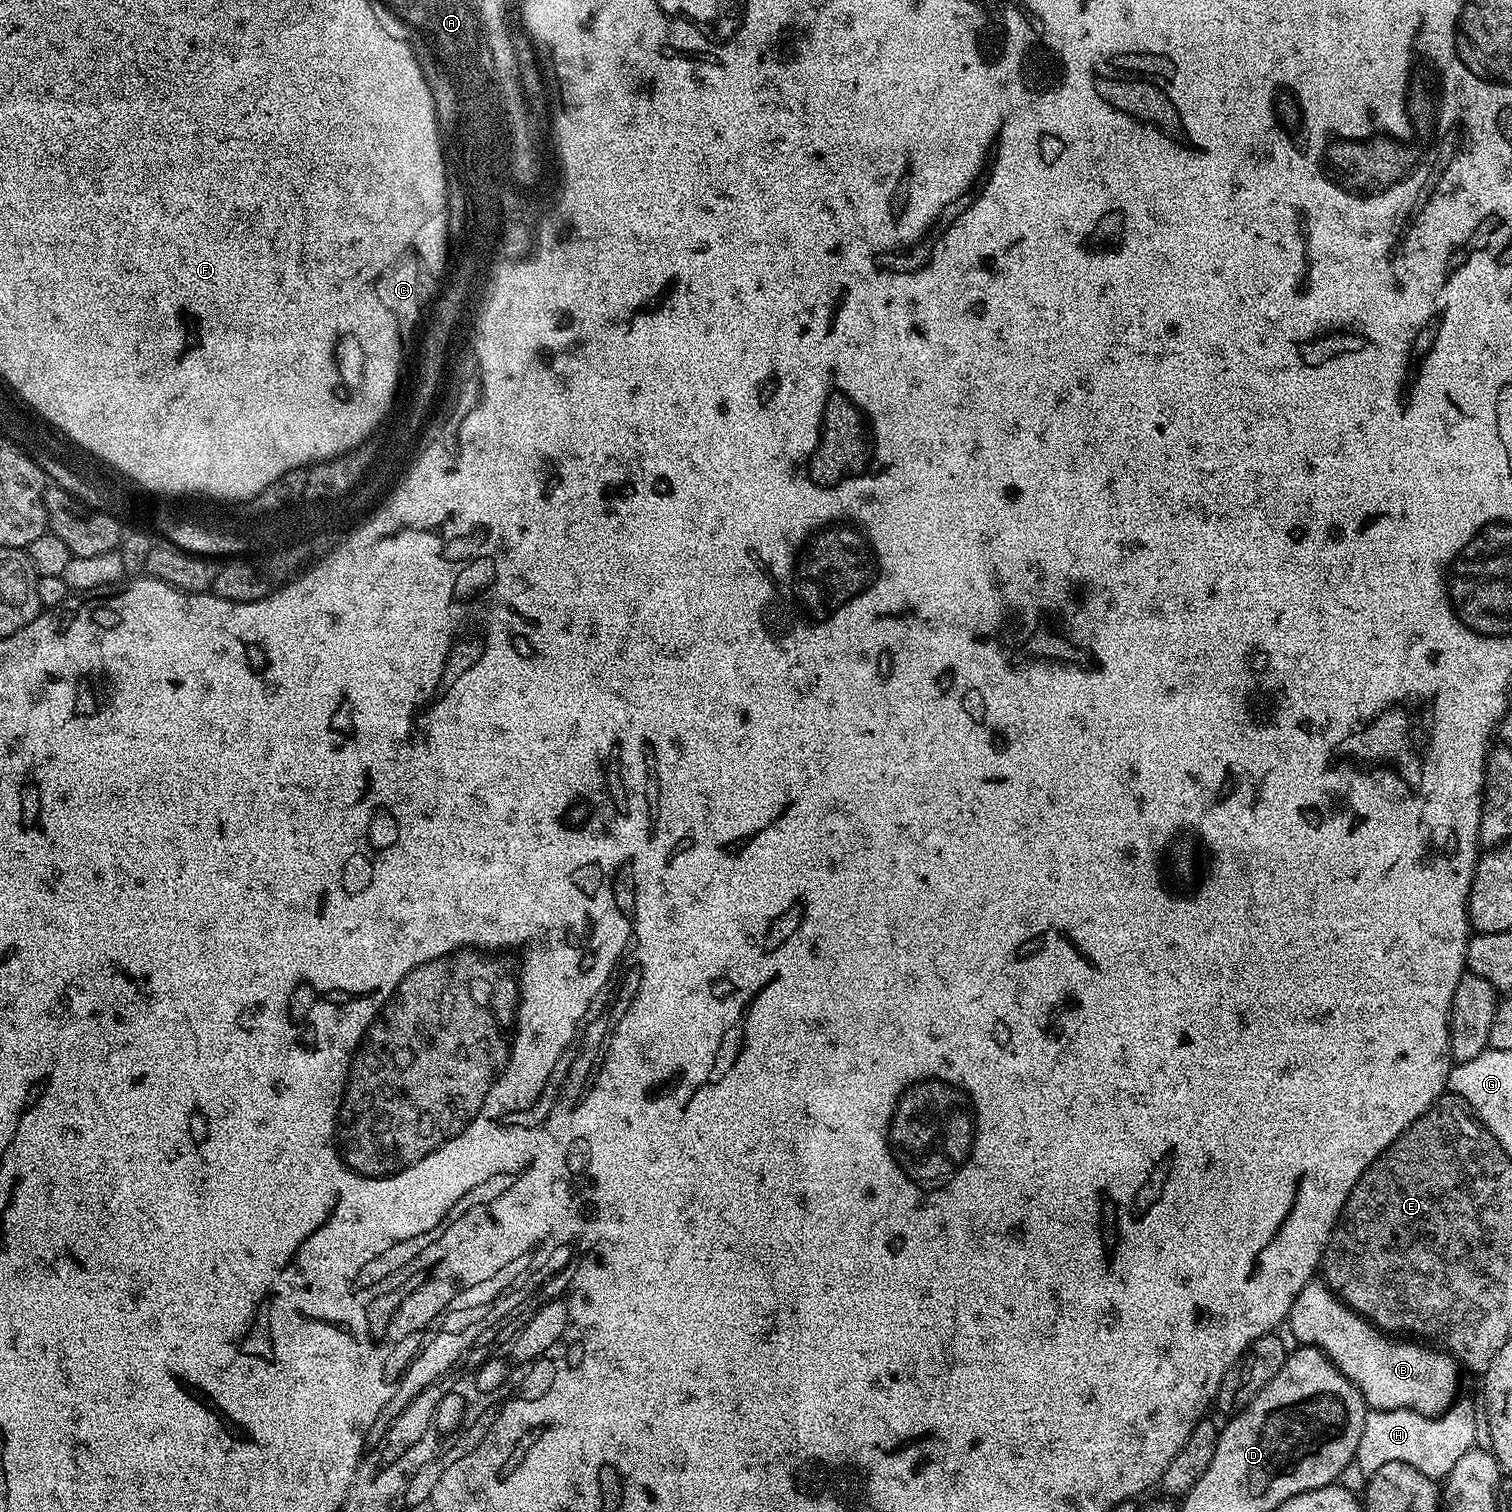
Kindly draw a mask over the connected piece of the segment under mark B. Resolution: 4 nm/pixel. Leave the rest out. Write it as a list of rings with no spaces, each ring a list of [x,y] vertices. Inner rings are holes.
[[[1313,1282],[1305,1286],[1302,1294],[1298,1294],[1287,1320],[1294,1328],[1295,1337],[1299,1343],[1325,1352],[1335,1364],[1336,1369],[1363,1394],[1369,1409],[1385,1412],[1399,1408],[1413,1408],[1424,1416],[1439,1416],[1441,1412],[1448,1411],[1457,1399],[1456,1383],[1459,1382],[1460,1376],[1456,1373],[1456,1368],[1458,1369],[1456,1357],[1448,1355],[1443,1350],[1433,1350],[1431,1347],[1421,1346],[1416,1342],[1401,1342],[1381,1332],[1376,1325],[1371,1324],[1363,1316],[1359,1316],[1353,1308],[1346,1307],[1323,1282]]]

